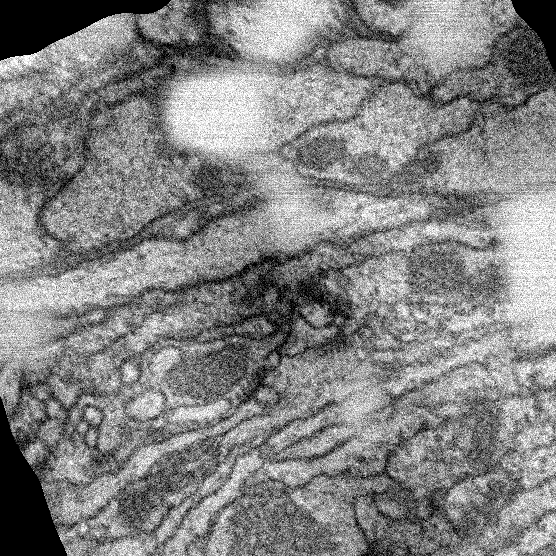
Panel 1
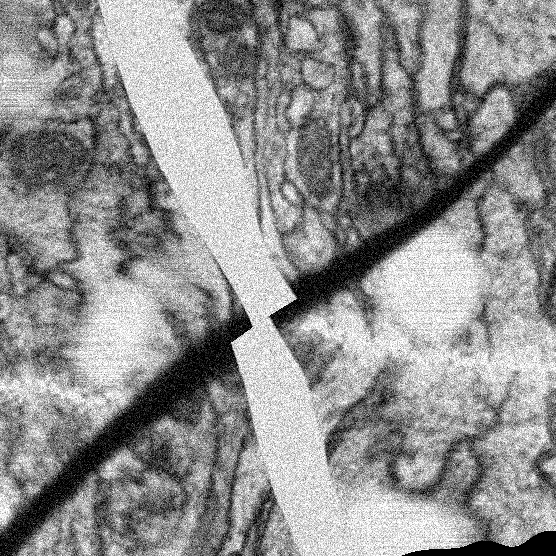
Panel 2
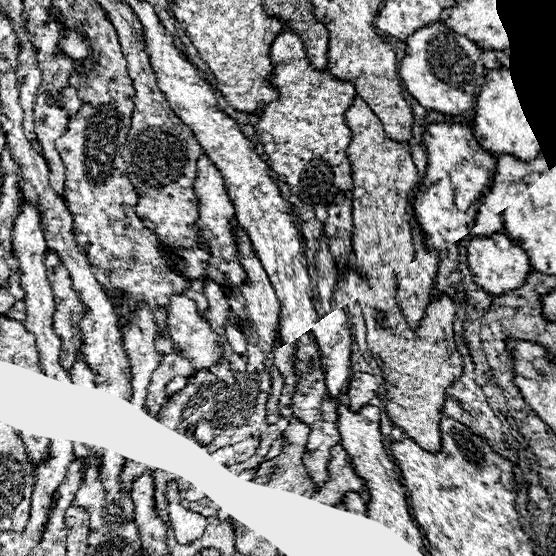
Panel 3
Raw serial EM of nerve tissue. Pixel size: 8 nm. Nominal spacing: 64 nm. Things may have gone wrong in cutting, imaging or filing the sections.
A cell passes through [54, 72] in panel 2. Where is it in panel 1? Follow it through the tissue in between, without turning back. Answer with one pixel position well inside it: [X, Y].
[260, 539]

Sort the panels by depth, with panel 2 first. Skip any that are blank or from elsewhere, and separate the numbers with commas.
2, 3, 1

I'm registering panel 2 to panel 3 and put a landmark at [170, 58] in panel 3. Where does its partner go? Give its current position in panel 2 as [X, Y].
[250, 495]

